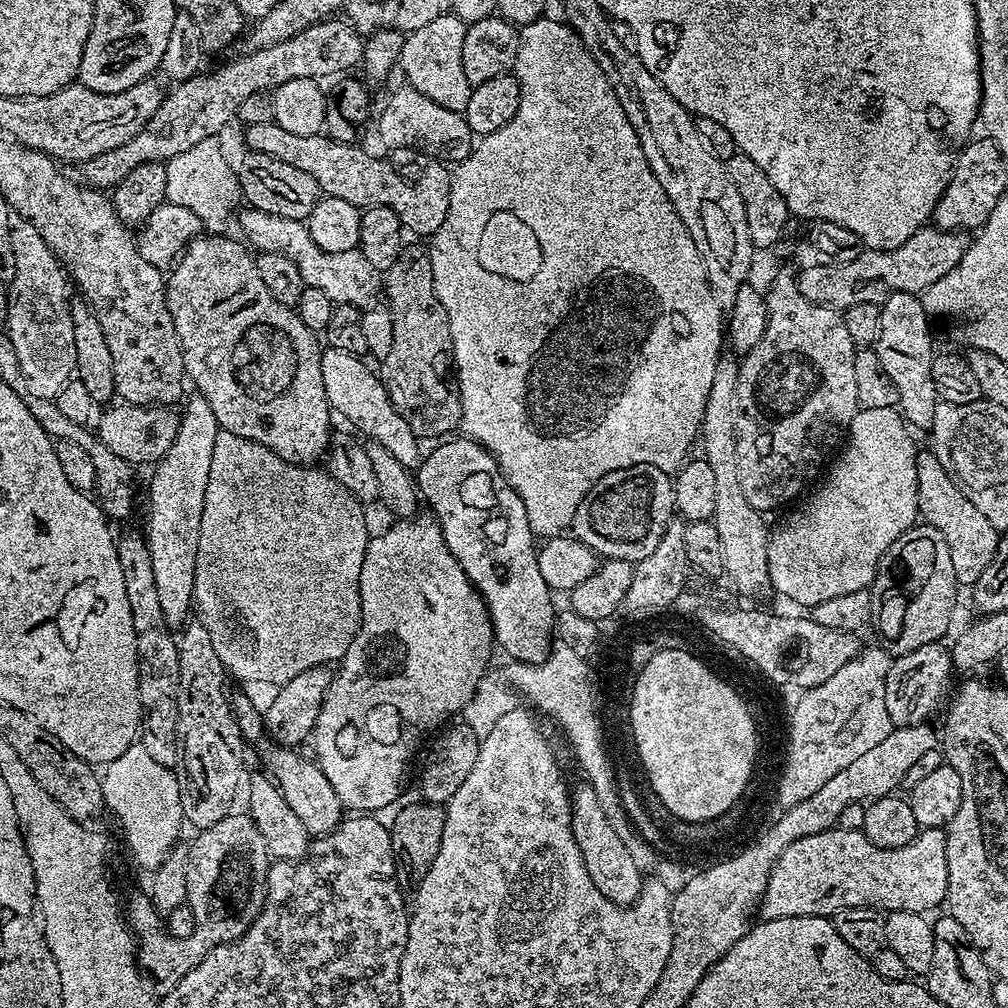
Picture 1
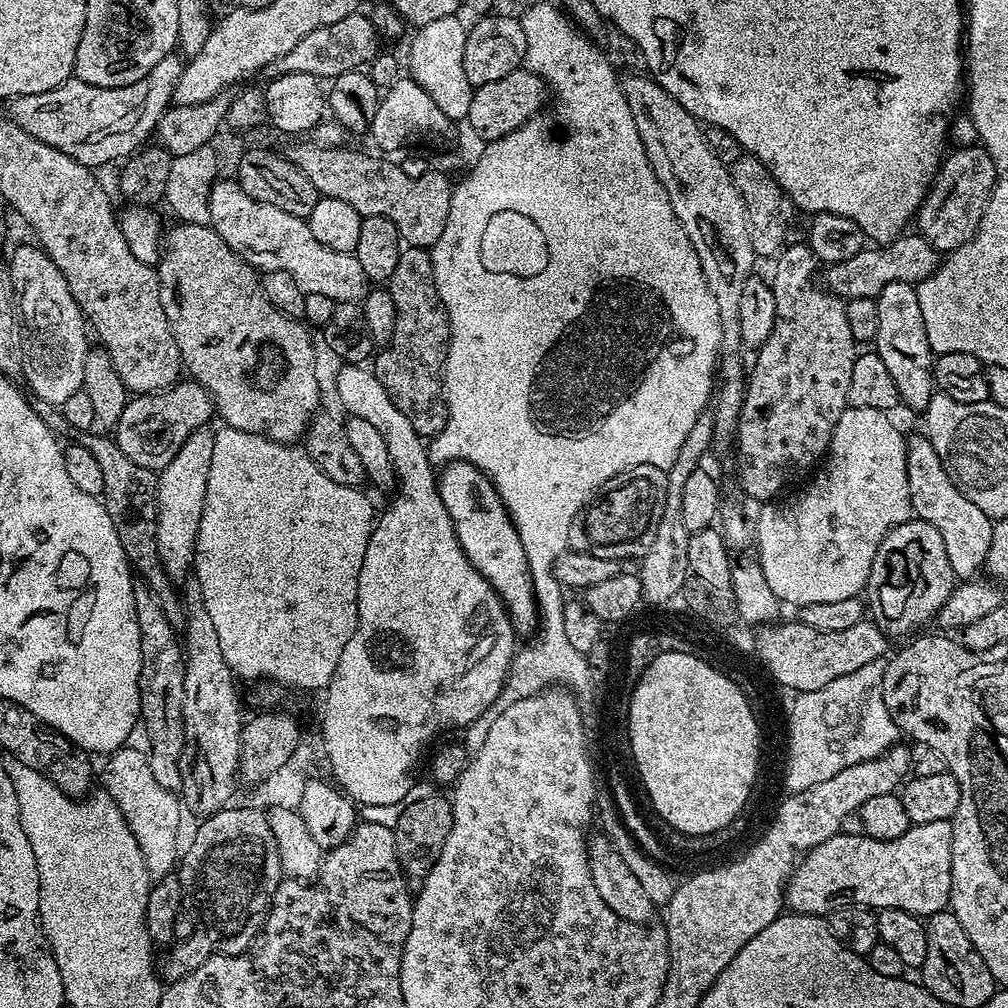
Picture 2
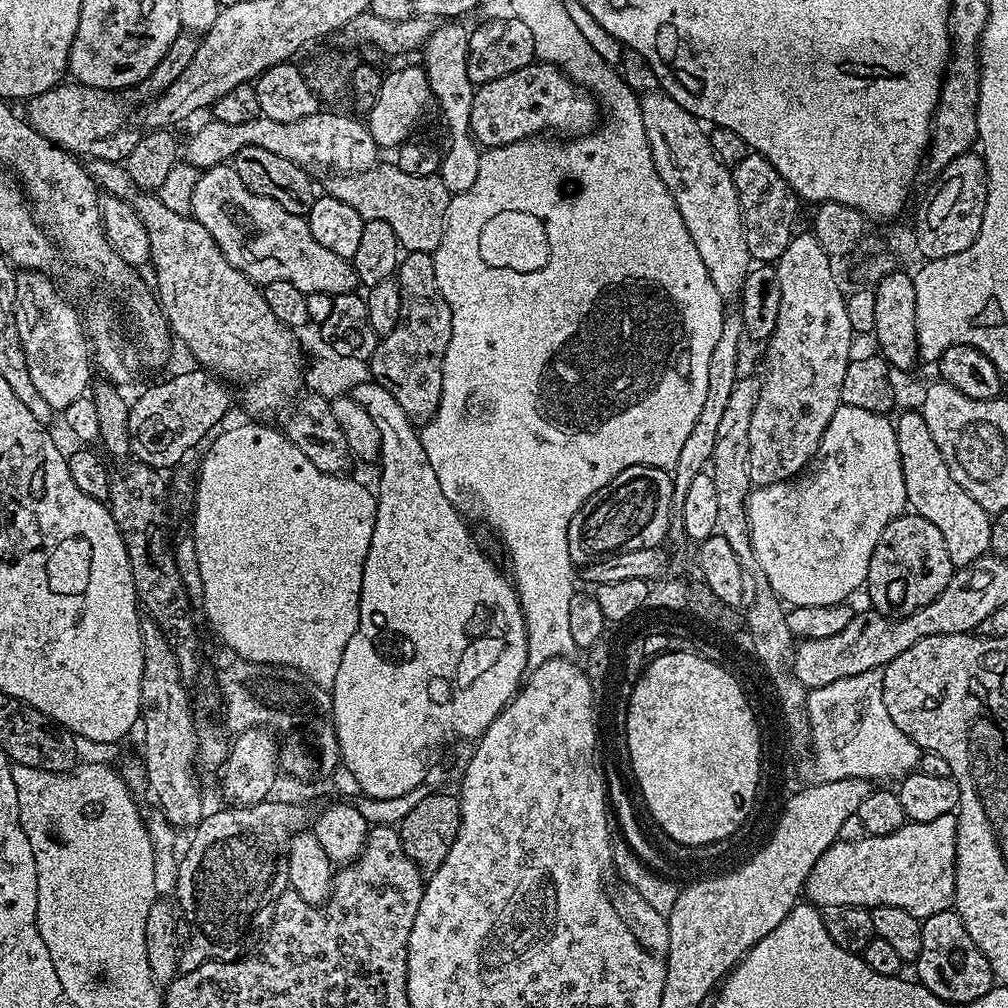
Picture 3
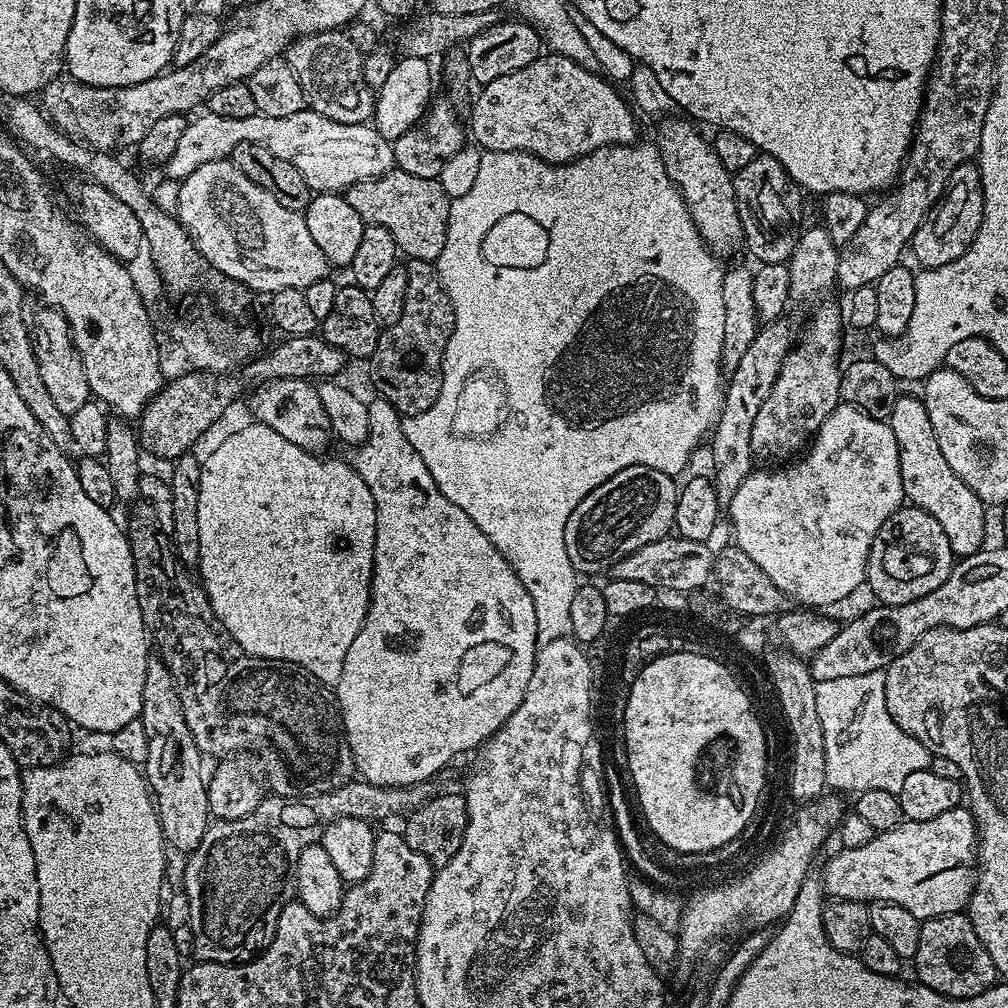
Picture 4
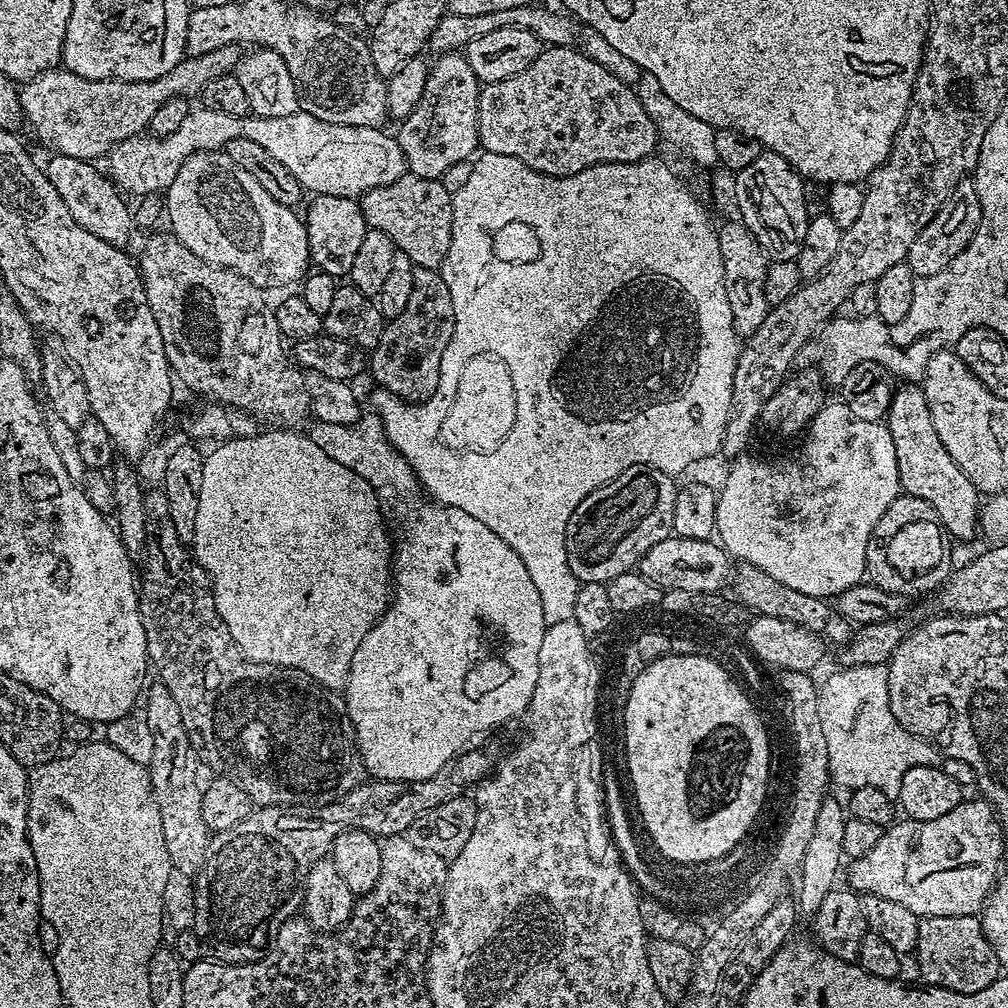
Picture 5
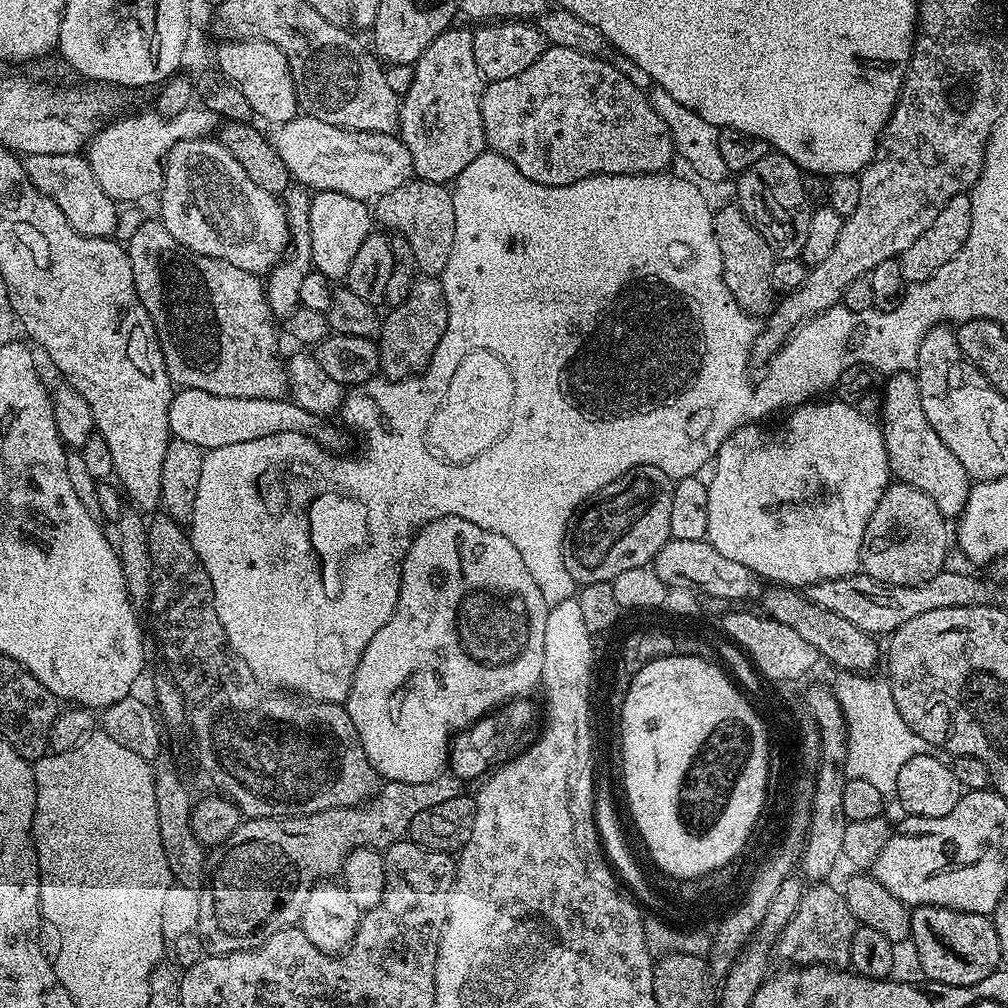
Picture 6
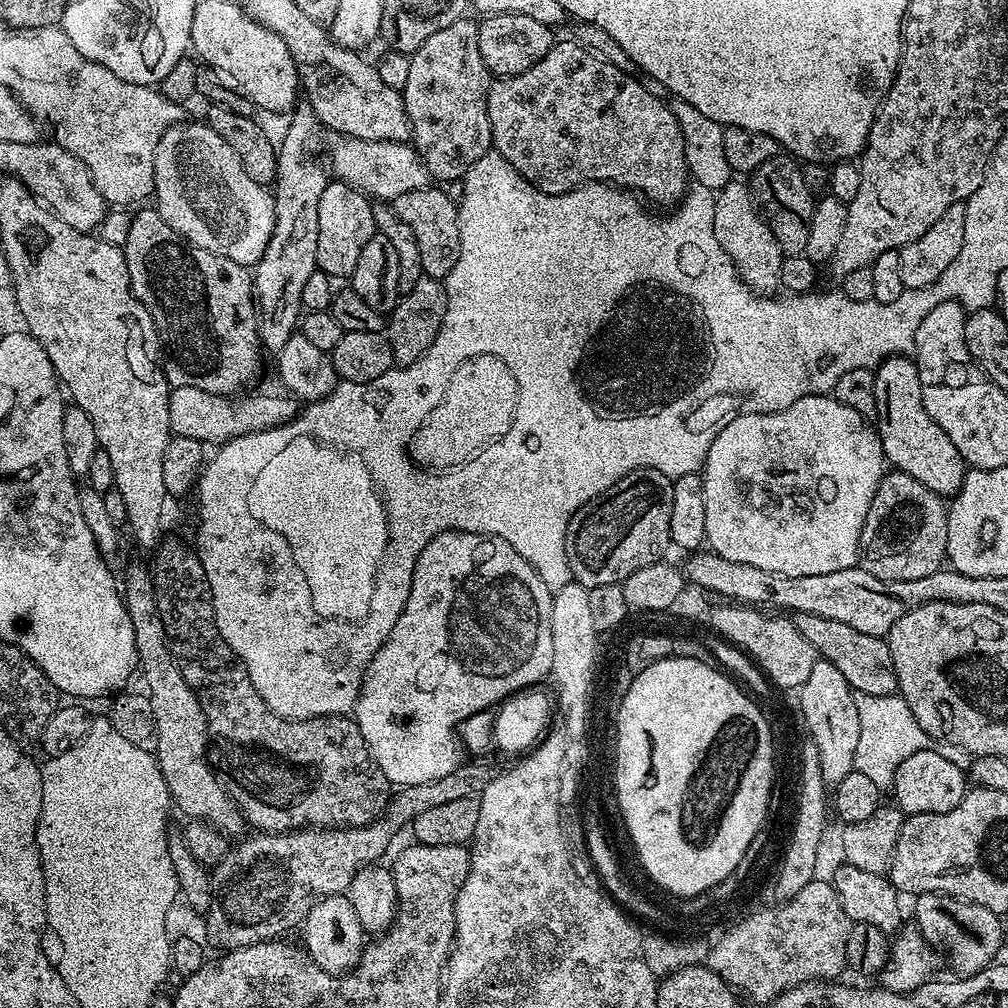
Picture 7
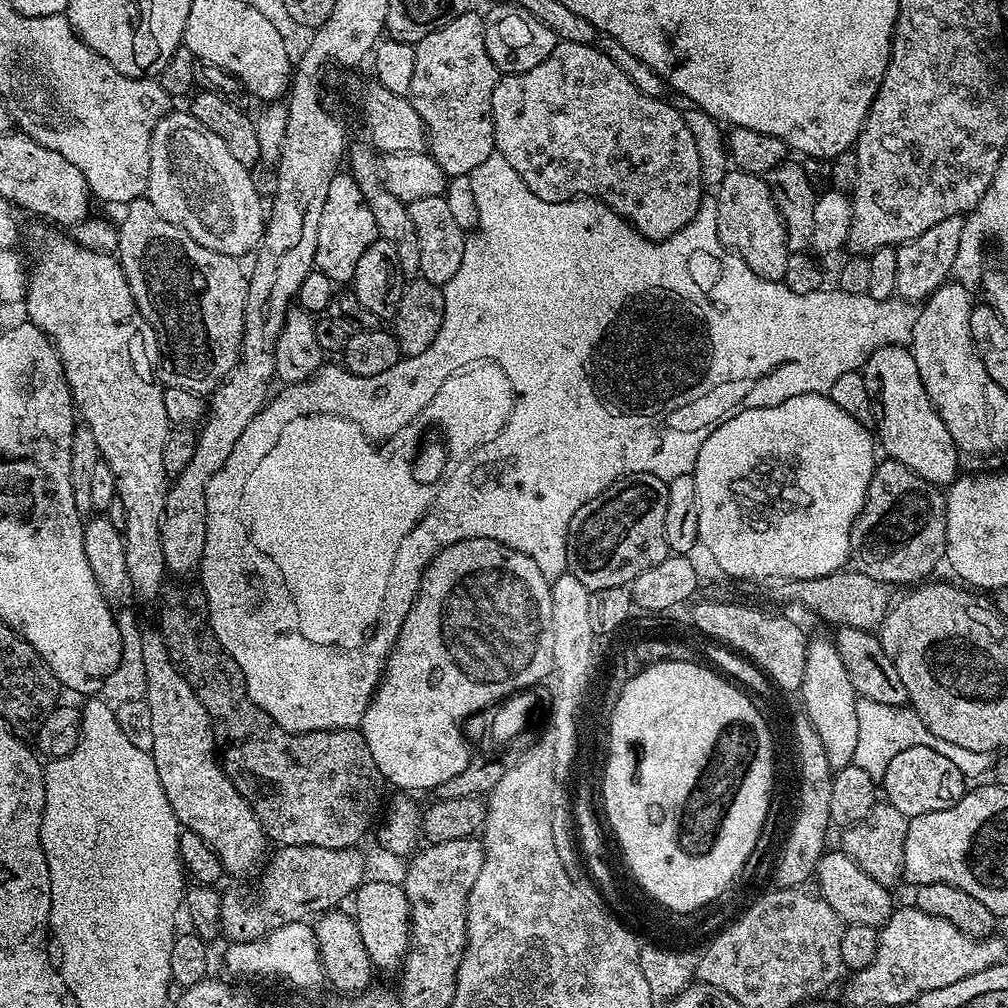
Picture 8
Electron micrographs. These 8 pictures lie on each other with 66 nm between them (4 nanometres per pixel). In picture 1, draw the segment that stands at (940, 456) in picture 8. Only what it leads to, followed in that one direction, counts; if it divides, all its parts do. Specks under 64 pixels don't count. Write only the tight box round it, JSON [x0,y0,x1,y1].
[916,450,1001,586]

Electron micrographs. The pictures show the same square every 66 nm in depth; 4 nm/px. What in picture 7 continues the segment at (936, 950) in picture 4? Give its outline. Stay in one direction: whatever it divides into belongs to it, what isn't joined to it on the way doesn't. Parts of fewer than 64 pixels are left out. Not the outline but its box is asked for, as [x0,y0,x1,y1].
[912,892,1004,977]

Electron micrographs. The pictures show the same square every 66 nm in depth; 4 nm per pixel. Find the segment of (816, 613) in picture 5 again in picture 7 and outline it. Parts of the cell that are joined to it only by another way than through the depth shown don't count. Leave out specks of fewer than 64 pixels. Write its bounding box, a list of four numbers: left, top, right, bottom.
[794,613,897,696]

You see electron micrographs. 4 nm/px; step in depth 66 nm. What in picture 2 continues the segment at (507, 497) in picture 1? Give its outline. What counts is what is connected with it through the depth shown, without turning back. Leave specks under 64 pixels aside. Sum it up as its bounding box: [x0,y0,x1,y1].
[438,461,538,637]

